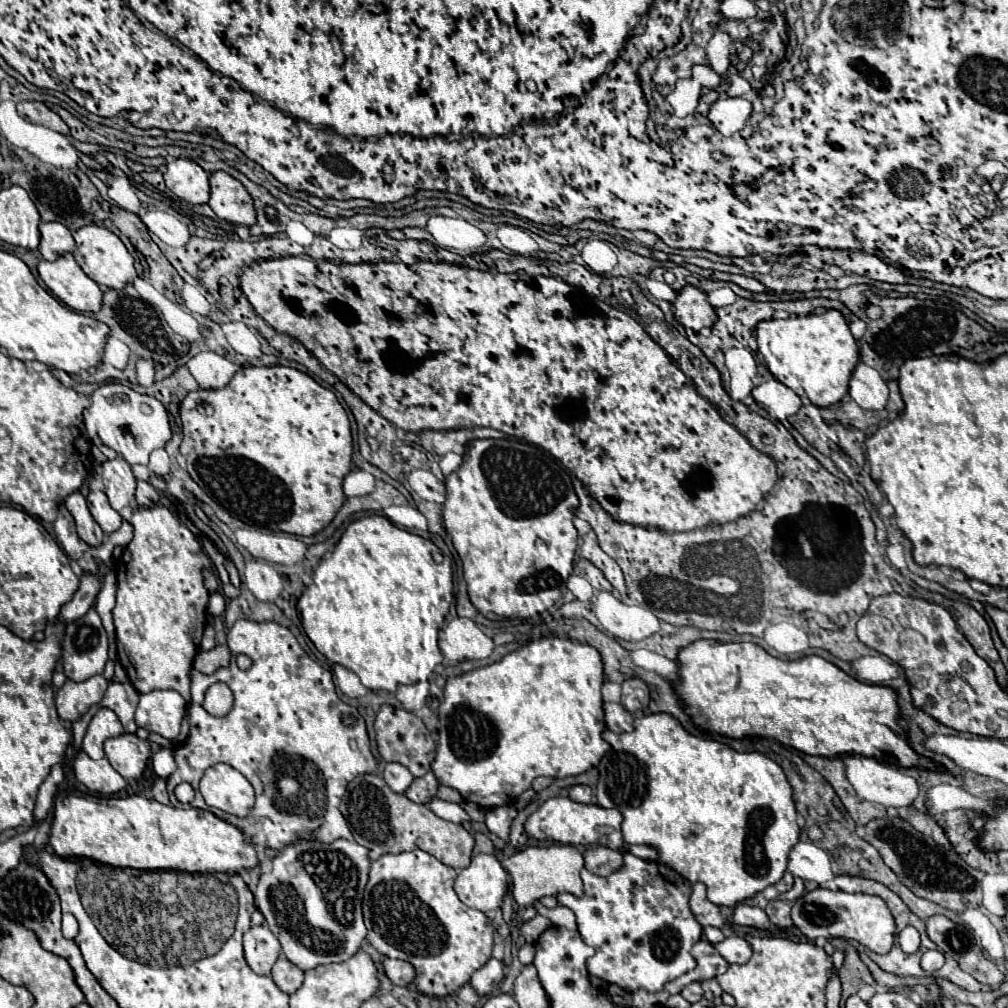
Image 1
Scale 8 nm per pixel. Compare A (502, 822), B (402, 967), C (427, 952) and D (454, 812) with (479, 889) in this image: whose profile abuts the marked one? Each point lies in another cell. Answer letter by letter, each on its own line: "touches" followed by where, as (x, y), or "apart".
A: apart
B: apart
C: touches (463, 901)
D: apart

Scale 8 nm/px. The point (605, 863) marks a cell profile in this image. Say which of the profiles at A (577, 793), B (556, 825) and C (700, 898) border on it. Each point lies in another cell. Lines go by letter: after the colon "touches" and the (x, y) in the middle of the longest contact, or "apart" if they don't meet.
A: apart
B: touches (601, 845)
C: apart

